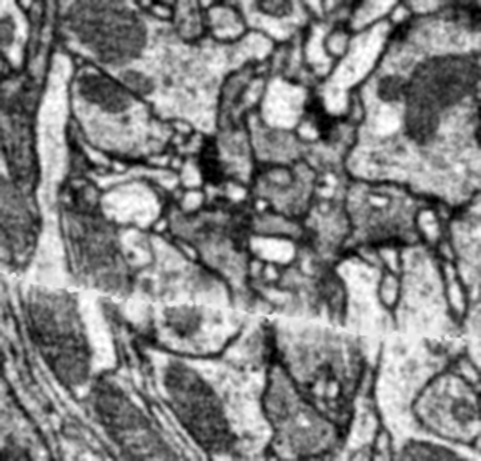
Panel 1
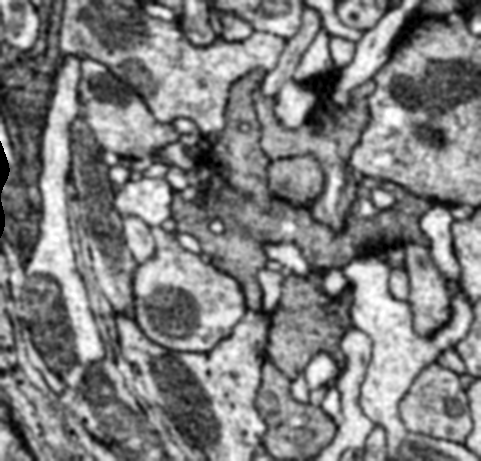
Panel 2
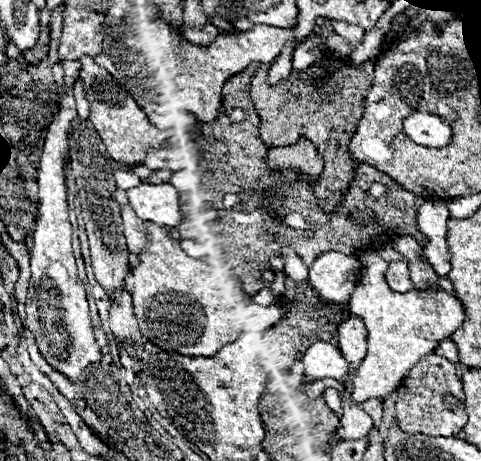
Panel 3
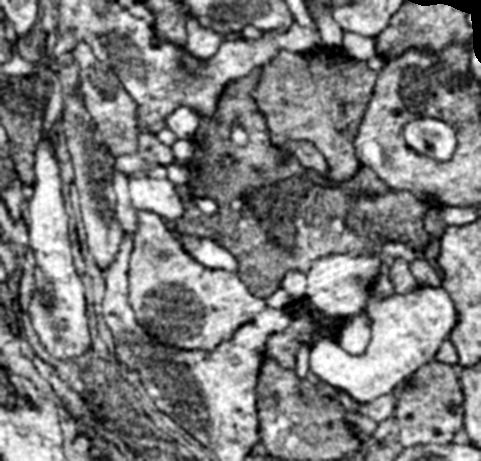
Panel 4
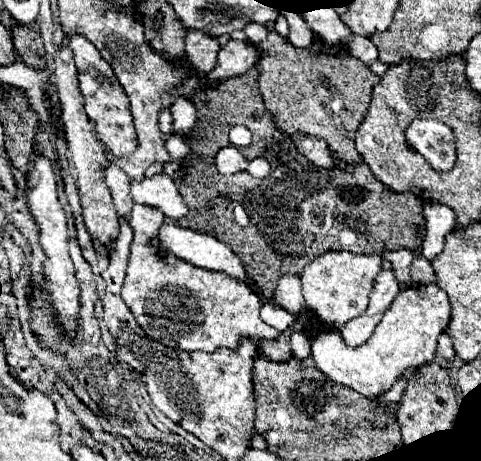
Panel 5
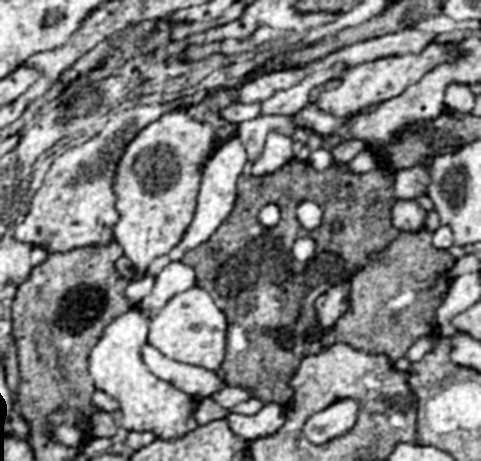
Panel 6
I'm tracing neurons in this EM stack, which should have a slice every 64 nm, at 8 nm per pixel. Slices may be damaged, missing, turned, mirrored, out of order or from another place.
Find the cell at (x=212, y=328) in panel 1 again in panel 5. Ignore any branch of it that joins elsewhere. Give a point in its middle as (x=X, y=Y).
(x=187, y=309)

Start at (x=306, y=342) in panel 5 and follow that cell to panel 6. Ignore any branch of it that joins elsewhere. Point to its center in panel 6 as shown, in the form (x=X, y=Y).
(x=136, y=290)

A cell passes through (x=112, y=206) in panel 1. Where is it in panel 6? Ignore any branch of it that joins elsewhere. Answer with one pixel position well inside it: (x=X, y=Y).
(x=277, y=148)

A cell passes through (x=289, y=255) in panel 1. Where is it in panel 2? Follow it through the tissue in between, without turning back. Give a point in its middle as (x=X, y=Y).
(x=288, y=254)

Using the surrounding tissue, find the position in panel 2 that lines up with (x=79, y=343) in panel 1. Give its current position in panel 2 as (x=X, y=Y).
(x=70, y=342)

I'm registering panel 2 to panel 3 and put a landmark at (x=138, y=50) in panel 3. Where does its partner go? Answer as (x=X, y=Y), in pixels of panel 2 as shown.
(x=133, y=45)

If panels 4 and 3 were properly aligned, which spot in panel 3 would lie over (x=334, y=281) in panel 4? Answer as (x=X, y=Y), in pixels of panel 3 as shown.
(x=332, y=275)

